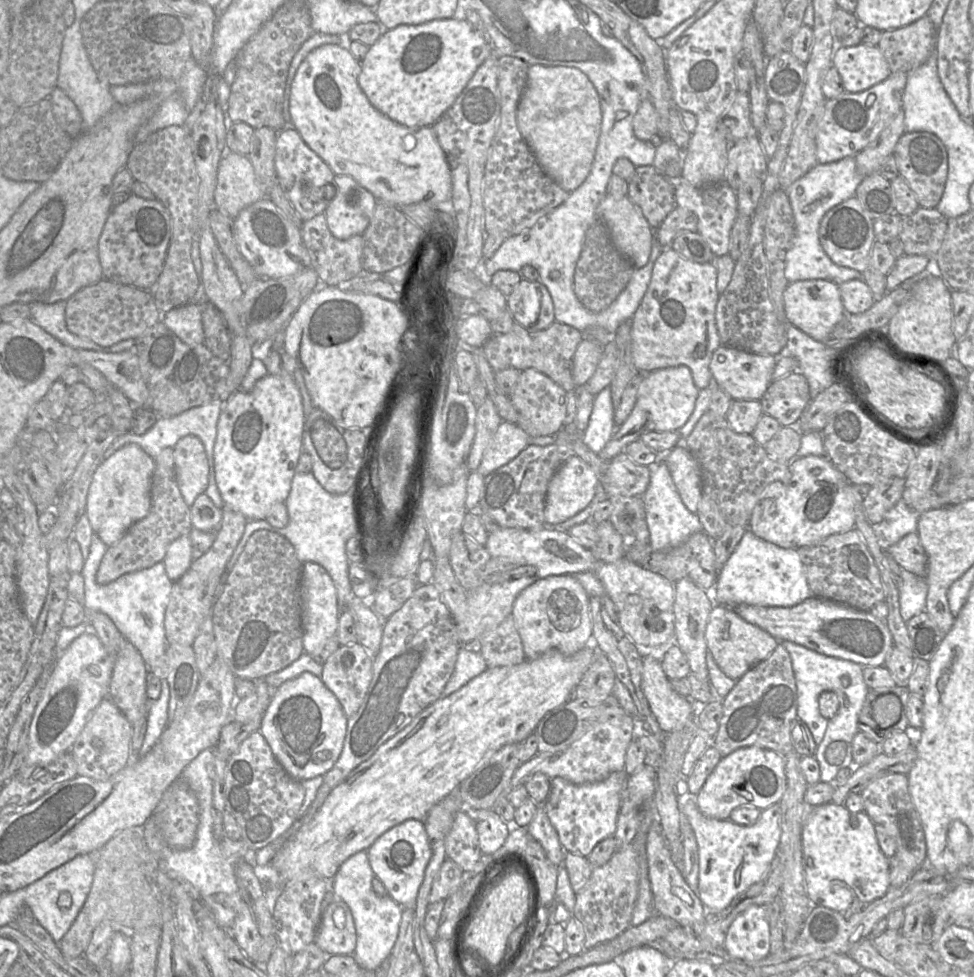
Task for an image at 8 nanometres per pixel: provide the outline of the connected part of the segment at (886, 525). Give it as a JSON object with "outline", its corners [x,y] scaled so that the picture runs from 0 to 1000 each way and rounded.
{"outline":[[[927,512],[914,521],[907,532],[894,537],[900,548],[906,562],[918,558],[933,546],[940,546],[943,541],[944,525],[935,521]]]}

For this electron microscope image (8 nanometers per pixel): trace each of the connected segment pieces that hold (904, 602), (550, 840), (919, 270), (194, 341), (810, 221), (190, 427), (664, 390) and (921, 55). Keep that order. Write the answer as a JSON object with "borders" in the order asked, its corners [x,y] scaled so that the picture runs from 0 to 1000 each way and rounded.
{"borders":[[[[925,581],[923,602],[924,628],[929,637],[951,622],[953,599],[950,592],[943,591]]],[[[557,825],[552,826],[548,837],[539,849],[555,864],[562,878],[569,885],[578,886],[580,871]]],[[[930,261],[920,265],[917,274],[909,282],[910,298],[916,298],[931,288],[943,286],[951,275],[956,274],[956,264],[951,261]]],[[[194,309],[166,322],[165,329],[190,352],[200,355],[209,351],[207,313]]],[[[871,160],[860,165],[838,168],[805,193],[810,202],[816,225],[816,242],[806,266],[806,282],[810,290],[846,286],[862,292],[875,286],[887,287],[886,280],[881,276],[857,270],[841,246],[841,232],[845,221],[856,211],[877,201],[886,182],[880,175],[878,160]]],[[[219,410],[215,414],[191,420],[181,426],[162,427],[160,433],[147,445],[140,445],[136,441],[122,445],[107,464],[107,468],[110,468],[116,461],[123,460],[130,454],[139,453],[143,455],[154,468],[159,470],[168,459],[178,459],[186,448],[192,445],[199,445],[208,453],[215,474],[214,497],[210,502],[210,506],[218,512],[219,516],[223,520],[229,521],[231,516],[224,502],[220,482],[220,456],[223,447],[223,435],[229,416],[230,411]]],[[[703,374],[680,377],[661,384],[650,420],[642,432],[632,438],[626,451],[613,464],[614,467],[625,473],[661,443],[697,441],[711,423],[718,400],[709,379]]],[[[950,15],[941,21],[905,35],[901,48],[916,75],[935,75],[948,67],[958,52],[963,29]]]]}

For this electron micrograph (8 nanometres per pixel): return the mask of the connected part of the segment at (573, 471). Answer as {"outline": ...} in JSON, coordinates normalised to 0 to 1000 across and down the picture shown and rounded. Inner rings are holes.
{"outline":[[[592,466],[584,468],[564,492],[559,519],[561,538],[577,535],[603,519],[614,493],[606,476]]]}

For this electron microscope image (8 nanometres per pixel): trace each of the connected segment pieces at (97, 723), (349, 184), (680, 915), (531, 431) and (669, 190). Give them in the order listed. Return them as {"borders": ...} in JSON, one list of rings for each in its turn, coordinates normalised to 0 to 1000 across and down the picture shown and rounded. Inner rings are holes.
{"borders":[[[[107,714],[91,733],[71,770],[79,782],[79,793],[110,798],[136,778],[137,743],[112,714]]],[[[344,179],[343,186],[345,200],[333,217],[339,237],[348,246],[356,246],[363,241],[373,241],[383,221],[387,204],[360,180]]],[[[676,838],[670,841],[664,854],[663,878],[672,933],[679,938],[692,941],[702,950],[708,950],[713,956],[720,955],[723,951],[726,929],[721,925],[715,914],[708,910],[700,894],[691,883]]],[[[548,377],[535,380],[532,392],[524,406],[533,423],[531,435],[543,447],[572,444],[579,436],[581,401],[565,386]]],[[[670,169],[655,170],[646,188],[644,201],[658,215],[670,234],[694,211],[692,188]]]]}

